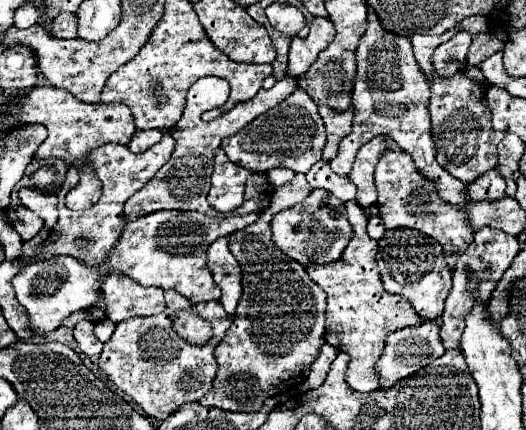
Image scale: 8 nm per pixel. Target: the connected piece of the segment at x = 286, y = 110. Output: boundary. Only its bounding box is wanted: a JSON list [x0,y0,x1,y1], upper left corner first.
[222,88,326,172]

